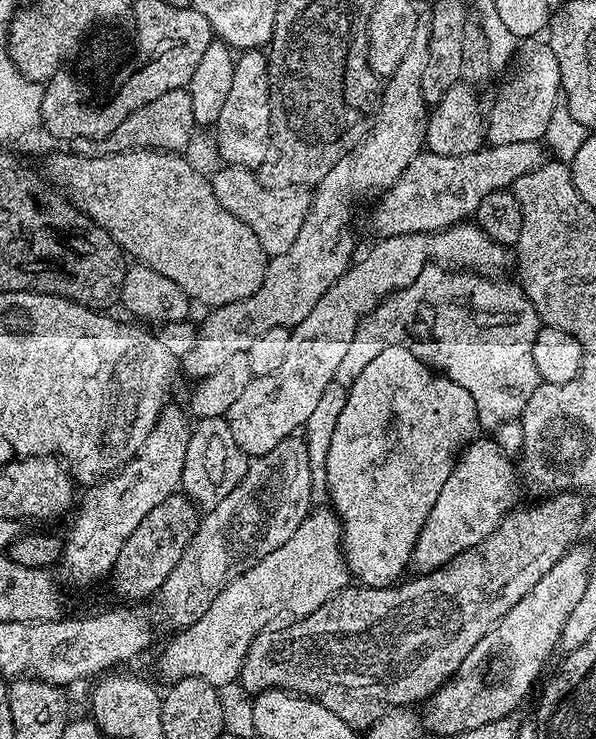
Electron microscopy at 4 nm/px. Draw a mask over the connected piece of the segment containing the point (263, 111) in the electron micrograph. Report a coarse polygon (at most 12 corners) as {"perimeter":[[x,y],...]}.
{"perimeter":[[235,57],[214,125],[224,164],[258,170],[270,146],[268,58]]}

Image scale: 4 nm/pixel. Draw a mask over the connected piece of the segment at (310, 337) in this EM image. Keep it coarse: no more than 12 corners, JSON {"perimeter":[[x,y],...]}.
{"perimeter":[[475,222],[384,236],[291,329],[226,417],[255,458],[319,410],[361,320],[435,262],[489,278]]}

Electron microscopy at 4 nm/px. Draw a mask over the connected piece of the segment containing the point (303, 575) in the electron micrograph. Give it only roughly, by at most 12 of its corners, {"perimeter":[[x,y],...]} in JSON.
{"perimeter":[[317,507],[160,652],[165,681],[235,685],[259,632],[349,587]]}

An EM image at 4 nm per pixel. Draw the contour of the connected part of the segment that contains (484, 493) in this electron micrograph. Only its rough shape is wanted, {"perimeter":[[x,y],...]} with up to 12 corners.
{"perimeter":[[492,438],[456,457],[412,551],[417,573],[476,548],[517,507]]}

